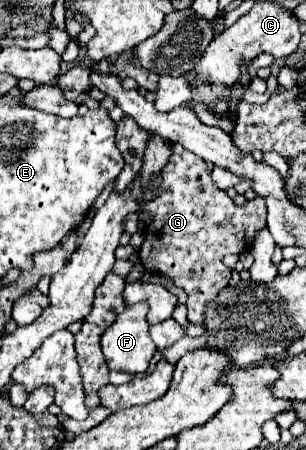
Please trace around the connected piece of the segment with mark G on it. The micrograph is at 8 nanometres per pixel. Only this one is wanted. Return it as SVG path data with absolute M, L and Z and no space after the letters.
M171 142L169 162L159 174L149 178L147 188L143 186L143 178L139 174L133 180L133 198L141 200L145 190L155 194L151 200L139 202L141 210L151 216L151 222L145 228L145 242L139 250L140 262L145 270L147 268L175 280L175 284L191 296L189 320L193 324L203 324L205 308L229 284L231 268L223 264L223 256L249 250L255 234L267 228L265 198L257 196L249 204L237 206L227 192L223 192L239 182L241 176L237 178L237 174L233 174L229 168L213 168L211 162L205 162L175 142Z

